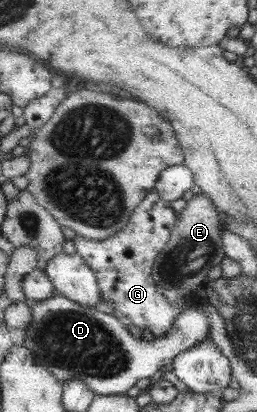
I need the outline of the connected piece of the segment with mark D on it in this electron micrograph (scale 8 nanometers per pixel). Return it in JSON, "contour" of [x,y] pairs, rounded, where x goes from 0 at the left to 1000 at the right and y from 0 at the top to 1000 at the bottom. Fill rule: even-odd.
{"contour":[[[233,714],[179,728],[101,731],[125,743],[132,779],[101,801],[93,830],[148,864],[148,883],[206,903],[241,930],[327,922],[374,959],[397,961],[490,959],[537,922],[611,917],[654,883],[673,883],[685,864],[813,820],[821,803],[794,748],[809,726],[712,752],[650,816],[576,830],[510,811],[451,767],[331,745]]]}

